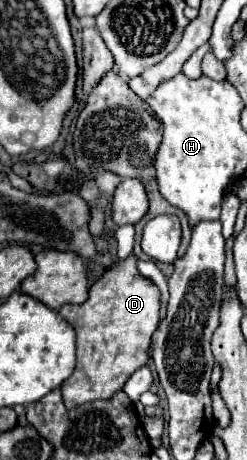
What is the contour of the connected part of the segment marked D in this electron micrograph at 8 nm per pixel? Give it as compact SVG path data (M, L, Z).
M133 254L111 264L91 286L89 298L83 304L65 304L59 310L77 334L77 366L61 386L65 406L109 400L125 386L127 378L135 370L149 362L147 350L161 320L159 310L161 292L149 278L139 274L137 258Z

